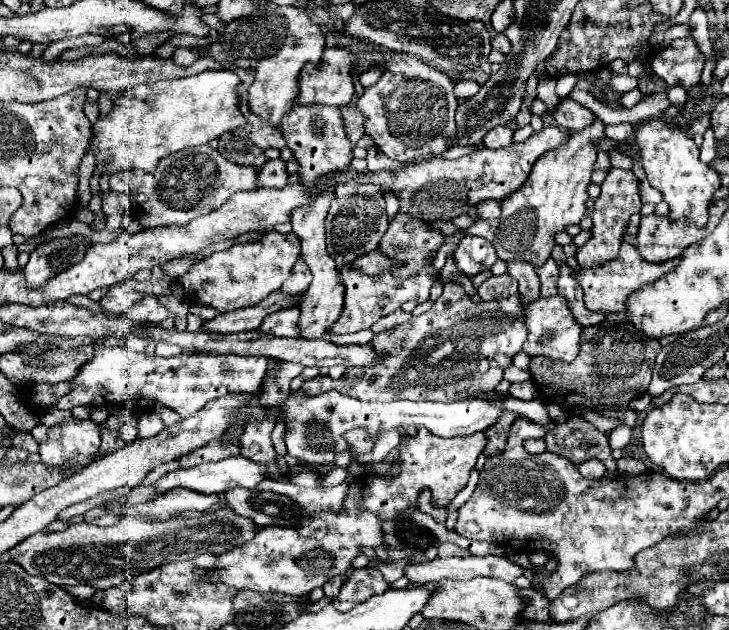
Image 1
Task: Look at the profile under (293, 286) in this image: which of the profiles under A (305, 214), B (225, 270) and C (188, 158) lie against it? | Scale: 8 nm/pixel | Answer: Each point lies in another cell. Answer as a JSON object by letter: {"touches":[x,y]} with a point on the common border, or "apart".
{"A":{"touches":[309,271]},"B":{"touches":[291,271]},"C":"apart"}

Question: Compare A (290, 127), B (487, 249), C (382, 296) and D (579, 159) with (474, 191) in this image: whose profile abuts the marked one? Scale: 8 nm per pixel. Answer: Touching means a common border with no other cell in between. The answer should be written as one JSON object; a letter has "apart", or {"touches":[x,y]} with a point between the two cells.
{"A":{"touches":[339,172]},"B":"apart","C":{"touches":[415,215]},"D":{"touches":[533,164]}}

